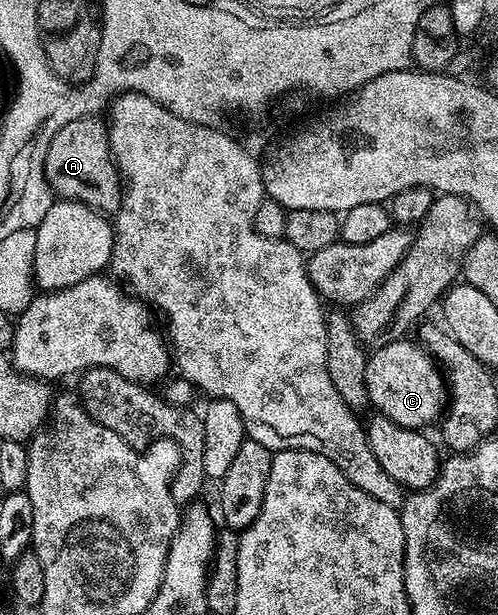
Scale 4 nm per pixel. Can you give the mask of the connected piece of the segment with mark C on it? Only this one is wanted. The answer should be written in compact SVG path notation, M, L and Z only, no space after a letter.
M395 340L377 347L366 360L366 387L370 406L388 420L409 430L422 430L429 422L437 423L443 417L448 402L448 382L437 362L426 353L417 341Z

